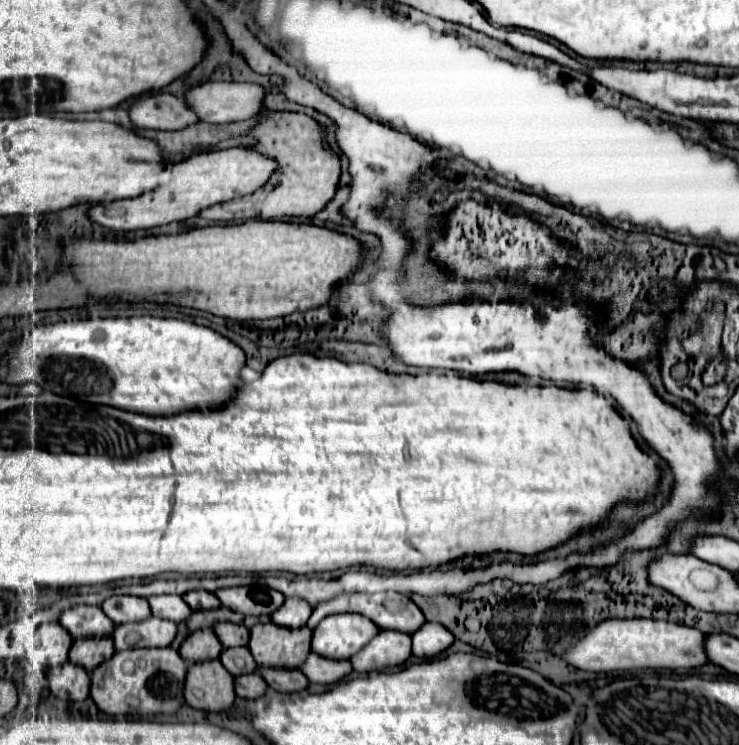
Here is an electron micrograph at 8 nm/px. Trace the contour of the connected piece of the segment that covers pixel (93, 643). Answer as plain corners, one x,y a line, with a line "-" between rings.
78,638
70,648
70,662
88,670
88,674
114,654
112,638

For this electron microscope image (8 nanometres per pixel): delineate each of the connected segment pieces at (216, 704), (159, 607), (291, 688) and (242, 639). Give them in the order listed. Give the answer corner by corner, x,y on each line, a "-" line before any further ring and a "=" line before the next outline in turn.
220,660
200,662
188,668
184,686
186,704
206,712
224,712
234,704
234,676
=
152,596
148,598
152,614
170,622
186,622
192,614
190,606
180,596
=
264,668
260,670
262,678
270,688
276,692
292,694
292,692
302,692
308,688
308,678
300,670
284,670
284,668
=
220,622
214,626
214,632
218,640
222,642
224,648
234,648
234,646
246,646
250,640
250,632
246,626
230,624
230,622

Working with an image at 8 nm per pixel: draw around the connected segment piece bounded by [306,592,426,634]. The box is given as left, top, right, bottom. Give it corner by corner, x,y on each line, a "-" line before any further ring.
380,592
380,594
340,594
330,602
322,602
314,608
310,620
308,620
308,628
314,630
314,626
330,614
340,614
340,612
358,612
366,618
370,618
374,624
378,624
382,630
398,630
398,632
406,632
406,634
414,634
418,628
422,628
422,624
426,622
424,614
420,612
420,608
402,594
396,592

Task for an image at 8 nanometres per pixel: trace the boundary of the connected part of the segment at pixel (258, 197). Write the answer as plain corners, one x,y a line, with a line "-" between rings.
268,112
268,118
260,122
250,136
260,140
260,144
256,146
258,152
276,158
278,170
256,194
242,196
242,216
234,210
234,202
224,202
202,210
202,218
224,222
236,218
286,220
300,216
310,218
326,208
340,184
340,156
330,148
330,144
326,142
324,128
314,118
296,112

